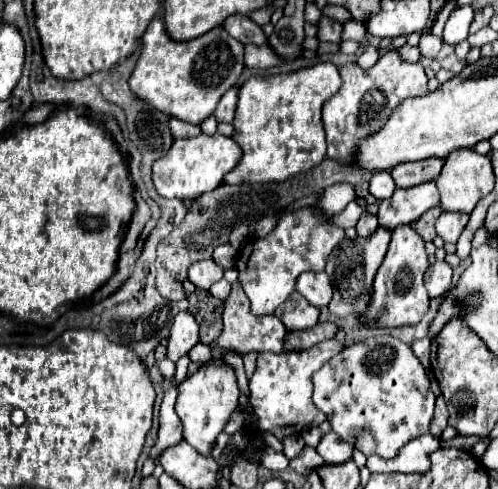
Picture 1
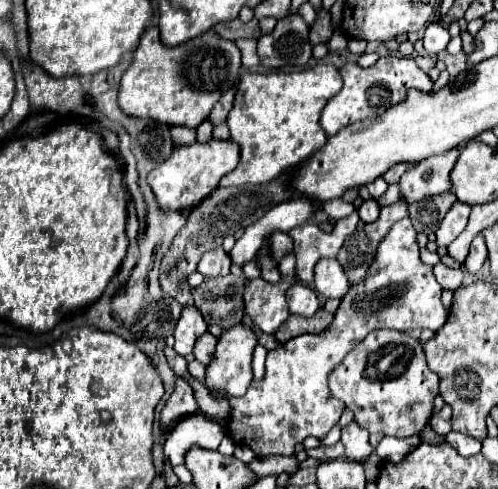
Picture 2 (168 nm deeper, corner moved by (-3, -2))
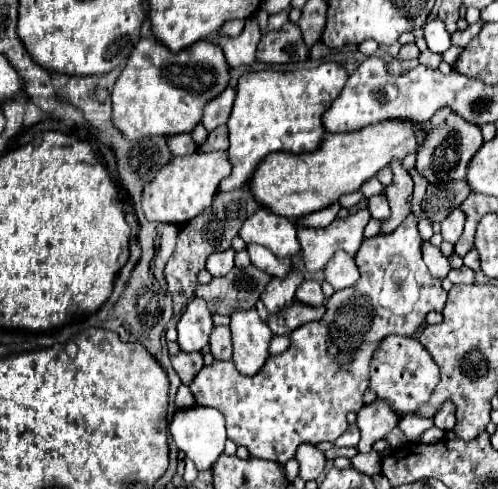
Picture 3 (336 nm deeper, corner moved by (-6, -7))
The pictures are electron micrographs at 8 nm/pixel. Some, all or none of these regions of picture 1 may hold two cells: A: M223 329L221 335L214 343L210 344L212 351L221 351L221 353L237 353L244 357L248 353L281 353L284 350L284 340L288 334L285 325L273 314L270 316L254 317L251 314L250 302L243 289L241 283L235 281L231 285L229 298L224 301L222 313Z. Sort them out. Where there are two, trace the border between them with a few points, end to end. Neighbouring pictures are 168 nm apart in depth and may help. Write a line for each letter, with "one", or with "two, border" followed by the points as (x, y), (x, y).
A: one

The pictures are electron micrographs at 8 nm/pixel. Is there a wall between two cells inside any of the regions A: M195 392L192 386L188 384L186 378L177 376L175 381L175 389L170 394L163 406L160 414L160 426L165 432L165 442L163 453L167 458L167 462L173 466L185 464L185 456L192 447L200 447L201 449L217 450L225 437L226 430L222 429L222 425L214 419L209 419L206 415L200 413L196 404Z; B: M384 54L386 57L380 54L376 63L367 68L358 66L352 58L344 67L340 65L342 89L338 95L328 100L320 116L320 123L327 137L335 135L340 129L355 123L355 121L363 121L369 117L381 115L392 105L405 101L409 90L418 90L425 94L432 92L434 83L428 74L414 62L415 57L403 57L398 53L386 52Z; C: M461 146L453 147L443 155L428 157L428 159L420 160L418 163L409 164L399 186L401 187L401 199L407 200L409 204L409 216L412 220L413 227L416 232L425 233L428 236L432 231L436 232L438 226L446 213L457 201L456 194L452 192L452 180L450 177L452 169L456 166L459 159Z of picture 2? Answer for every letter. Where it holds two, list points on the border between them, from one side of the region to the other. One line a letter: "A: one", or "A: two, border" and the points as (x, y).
A: two, border (198, 412), (182, 416), (165, 432)
B: one
C: two, border (451, 190), (433, 194), (409, 204)

